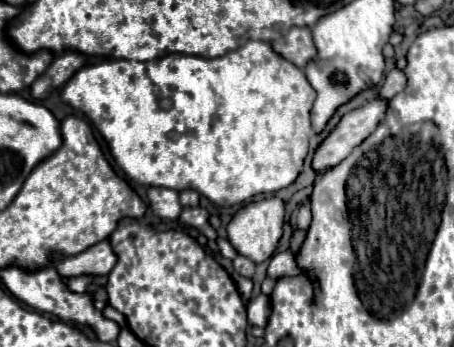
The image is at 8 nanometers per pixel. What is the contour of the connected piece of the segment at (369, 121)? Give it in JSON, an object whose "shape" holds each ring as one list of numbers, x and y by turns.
{"shape":[[370,101,360,109,354,109,340,117,332,133,318,145,312,157,312,169,322,173,344,161,354,147,358,147,384,119,386,101]]}

